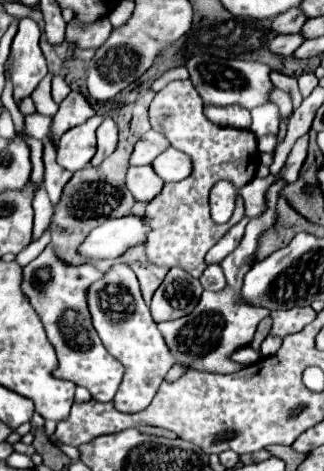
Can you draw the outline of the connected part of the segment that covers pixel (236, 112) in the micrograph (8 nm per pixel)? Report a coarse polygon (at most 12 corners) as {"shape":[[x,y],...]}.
{"shape":[[207,106],[205,116],[219,126],[248,130],[250,112],[239,106]]}

